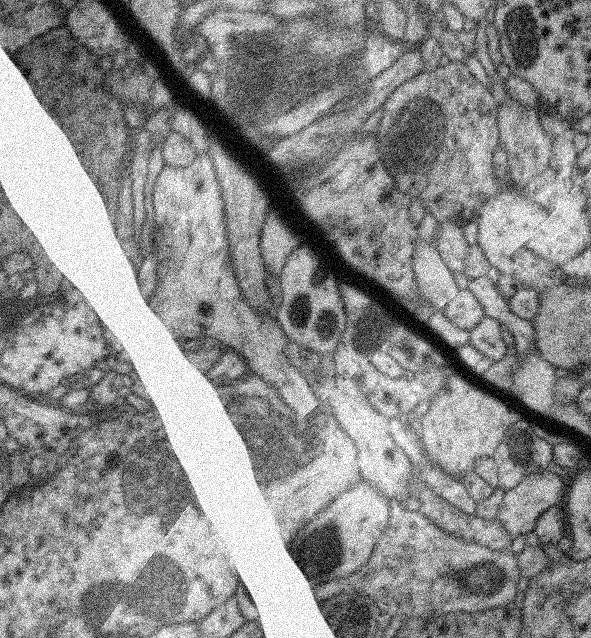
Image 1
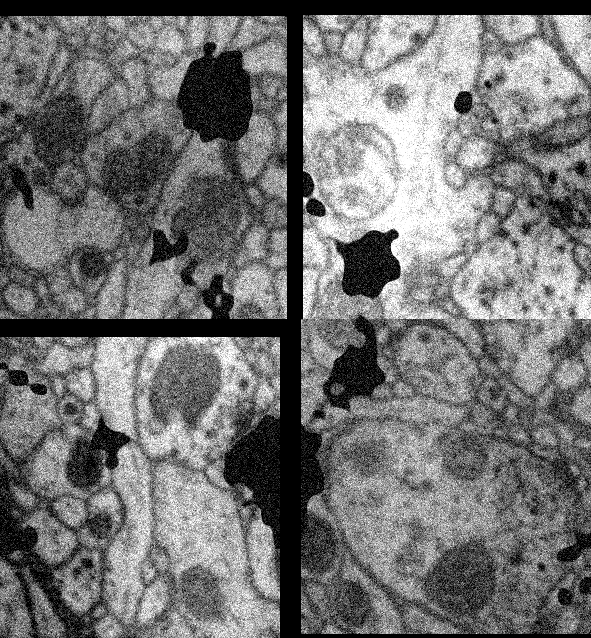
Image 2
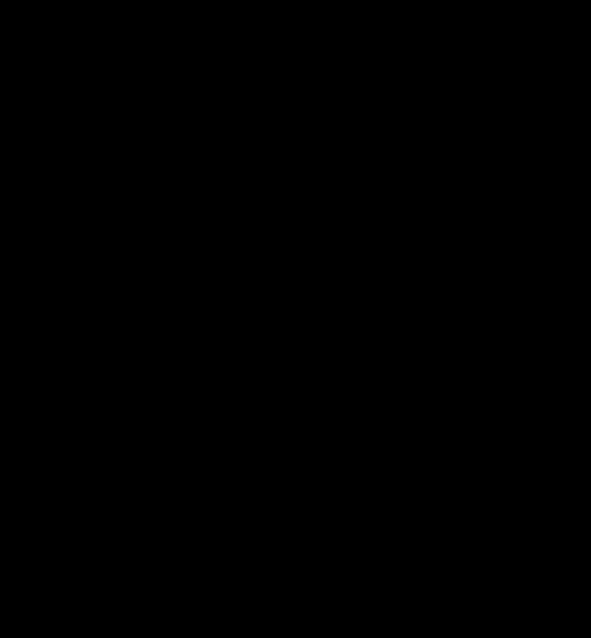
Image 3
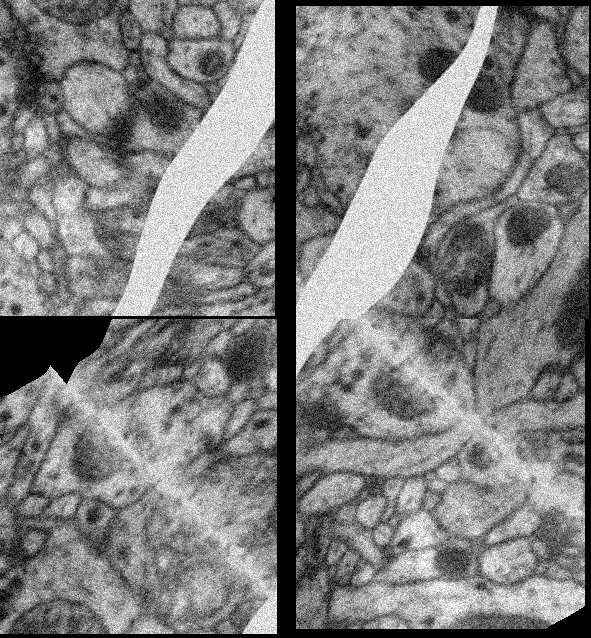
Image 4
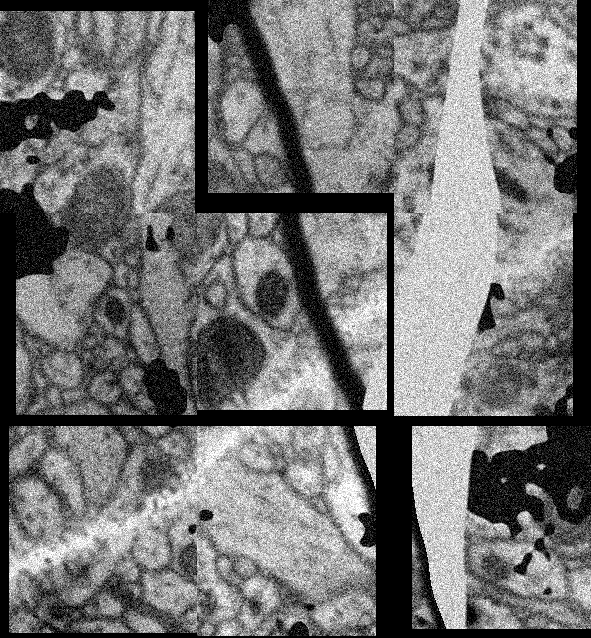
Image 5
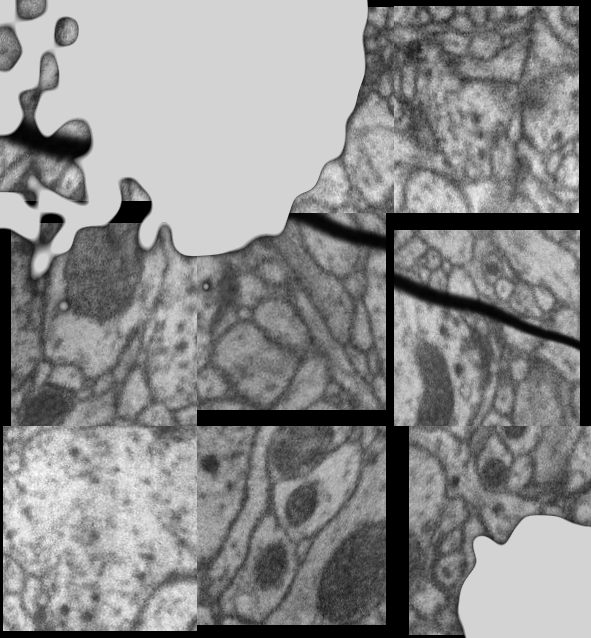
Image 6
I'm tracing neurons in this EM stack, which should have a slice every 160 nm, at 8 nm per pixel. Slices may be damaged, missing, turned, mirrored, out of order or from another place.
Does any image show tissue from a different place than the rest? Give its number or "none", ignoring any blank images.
none

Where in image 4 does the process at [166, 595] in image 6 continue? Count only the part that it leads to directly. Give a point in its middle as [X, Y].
[543, 80]

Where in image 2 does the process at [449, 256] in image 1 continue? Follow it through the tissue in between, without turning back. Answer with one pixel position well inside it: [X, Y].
[87, 269]

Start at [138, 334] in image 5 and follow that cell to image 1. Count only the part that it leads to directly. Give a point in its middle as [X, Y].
[463, 310]

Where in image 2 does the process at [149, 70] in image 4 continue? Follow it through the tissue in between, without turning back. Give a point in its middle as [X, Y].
[252, 248]

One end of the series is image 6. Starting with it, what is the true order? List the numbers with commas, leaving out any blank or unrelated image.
6, 4, 2, 5, 1

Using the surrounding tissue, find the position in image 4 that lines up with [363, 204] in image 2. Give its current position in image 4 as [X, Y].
[80, 619]

